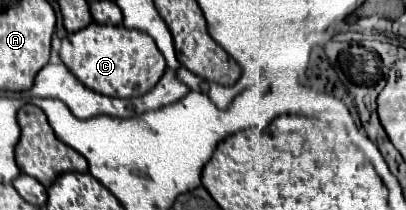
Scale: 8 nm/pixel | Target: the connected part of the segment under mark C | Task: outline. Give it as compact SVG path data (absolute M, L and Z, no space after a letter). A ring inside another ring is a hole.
M97 22L69 34L63 40L61 60L87 88L117 98L135 98L147 94L167 68L163 54L159 48L155 48L155 42L145 32L123 28L121 24L111 26Z

